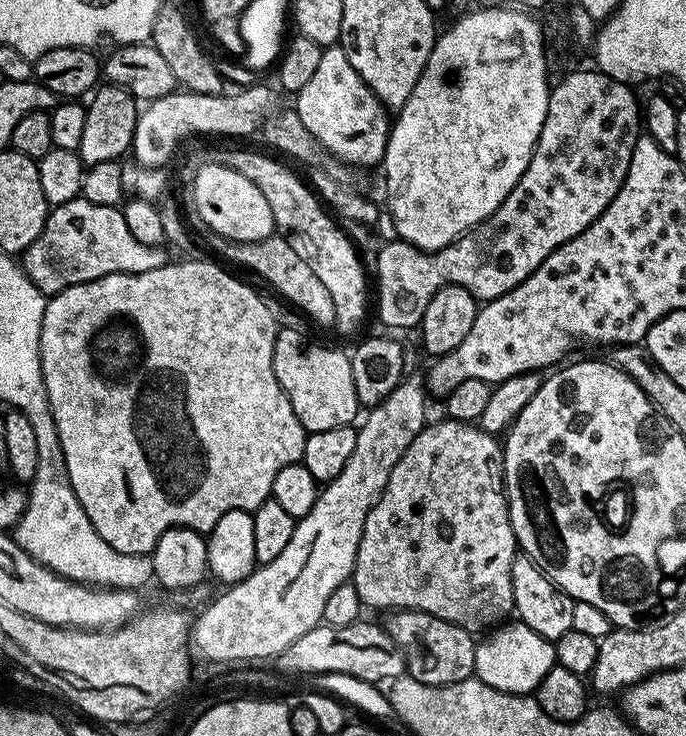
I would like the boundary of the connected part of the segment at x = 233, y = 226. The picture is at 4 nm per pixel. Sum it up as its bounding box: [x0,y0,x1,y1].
[192,162,276,242]

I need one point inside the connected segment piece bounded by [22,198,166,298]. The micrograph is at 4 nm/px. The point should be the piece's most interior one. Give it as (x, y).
(80, 242)

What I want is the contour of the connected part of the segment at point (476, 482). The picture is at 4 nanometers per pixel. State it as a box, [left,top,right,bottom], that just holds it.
[350,418,518,634]

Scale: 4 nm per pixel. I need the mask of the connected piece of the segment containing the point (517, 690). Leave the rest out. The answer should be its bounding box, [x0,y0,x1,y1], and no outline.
[475,620,555,695]

